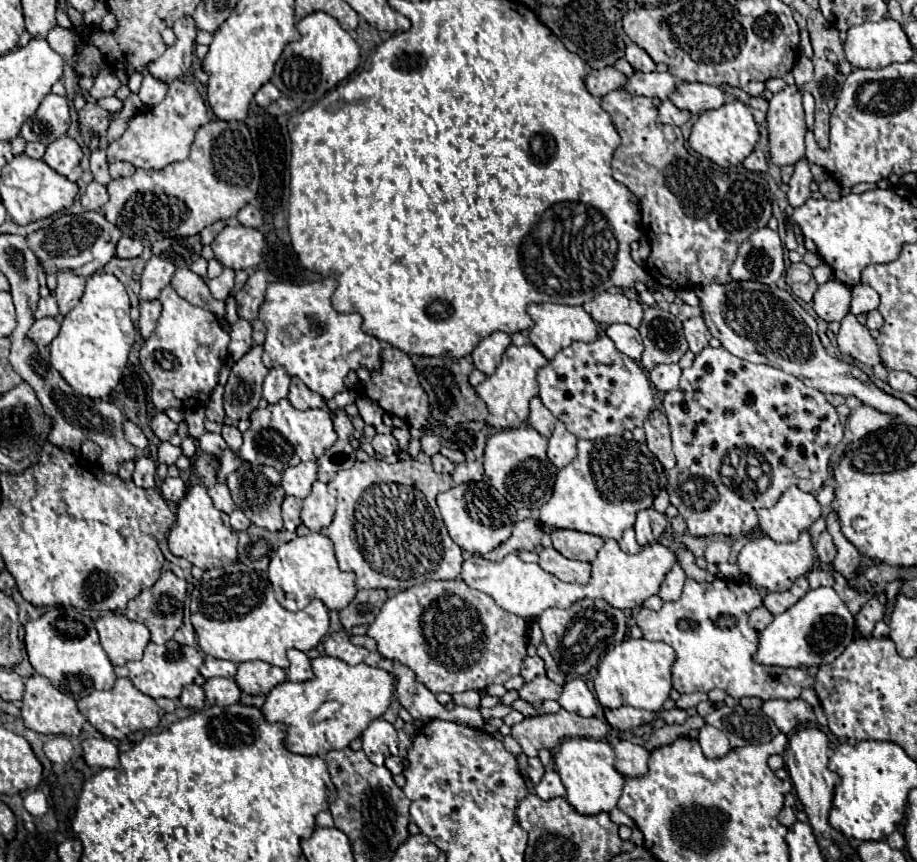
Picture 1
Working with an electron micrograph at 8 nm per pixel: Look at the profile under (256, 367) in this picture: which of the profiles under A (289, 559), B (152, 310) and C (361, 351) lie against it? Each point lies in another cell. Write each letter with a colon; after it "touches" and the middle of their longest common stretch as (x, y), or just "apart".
A: apart
B: apart
C: touches (263, 359)

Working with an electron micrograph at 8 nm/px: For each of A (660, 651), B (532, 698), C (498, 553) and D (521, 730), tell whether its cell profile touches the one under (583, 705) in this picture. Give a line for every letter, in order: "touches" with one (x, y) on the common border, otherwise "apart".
A: touches (597, 699)
B: touches (560, 693)
C: apart
D: touches (577, 714)

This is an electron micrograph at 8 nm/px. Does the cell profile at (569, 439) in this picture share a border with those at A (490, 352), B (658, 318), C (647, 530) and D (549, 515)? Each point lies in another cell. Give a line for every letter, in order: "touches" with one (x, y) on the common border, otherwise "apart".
A: apart
B: apart
C: apart
D: touches (575, 456)

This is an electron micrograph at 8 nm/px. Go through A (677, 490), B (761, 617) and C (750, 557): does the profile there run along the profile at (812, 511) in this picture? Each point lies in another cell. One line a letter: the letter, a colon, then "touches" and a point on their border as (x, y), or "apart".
A: touches (773, 504)
B: apart
C: touches (788, 541)

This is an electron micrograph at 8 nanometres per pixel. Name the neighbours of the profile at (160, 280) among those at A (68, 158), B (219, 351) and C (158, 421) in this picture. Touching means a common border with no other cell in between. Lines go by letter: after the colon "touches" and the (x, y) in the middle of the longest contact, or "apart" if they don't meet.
A: apart
B: touches (161, 291)
C: apart

